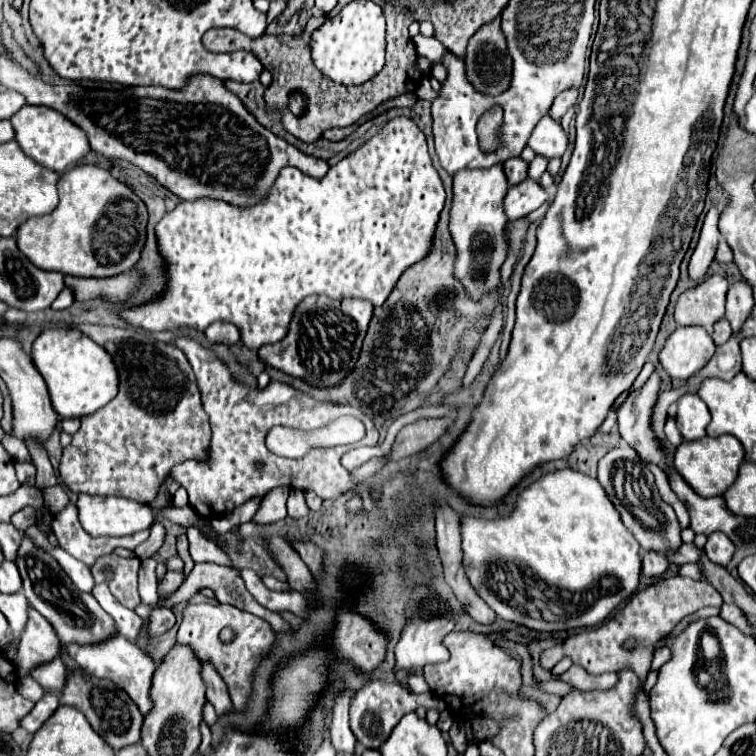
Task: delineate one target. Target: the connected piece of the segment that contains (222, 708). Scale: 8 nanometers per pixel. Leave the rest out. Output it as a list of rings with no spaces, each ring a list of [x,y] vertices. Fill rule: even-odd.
[[[201,660],[201,676],[203,676],[205,684],[207,684],[207,700],[215,706],[217,714],[223,714],[223,712],[231,710],[233,704],[231,704],[229,692],[227,692],[227,686],[225,686],[225,682],[219,678],[217,668],[213,666],[213,662]]]

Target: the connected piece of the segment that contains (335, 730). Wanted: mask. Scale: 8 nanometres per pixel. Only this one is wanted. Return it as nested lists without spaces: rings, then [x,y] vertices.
[[[337,696],[337,704],[333,710],[333,724],[331,724],[331,744],[337,754],[353,754],[355,752],[355,736],[349,728],[349,696]]]

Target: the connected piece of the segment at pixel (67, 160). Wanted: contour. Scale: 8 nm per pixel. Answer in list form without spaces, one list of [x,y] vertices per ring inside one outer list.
[[[27,104],[13,116],[11,126],[15,130],[15,140],[21,146],[21,150],[29,158],[33,158],[37,164],[41,164],[53,172],[59,172],[59,174],[65,172],[67,168],[71,168],[79,158],[83,158],[89,152],[89,142],[87,142],[85,132],[51,108]]]

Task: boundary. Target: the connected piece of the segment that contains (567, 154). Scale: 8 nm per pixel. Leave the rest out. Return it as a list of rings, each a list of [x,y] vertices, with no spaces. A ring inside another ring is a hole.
[[[573,119],[570,123],[570,137],[569,137],[569,142],[568,142],[568,147],[566,151],[564,152],[563,156],[561,157],[561,167],[557,175],[557,180],[561,178],[563,175],[566,167],[569,164],[569,160],[571,158],[571,154],[574,149],[574,144],[575,144],[575,120]]]

